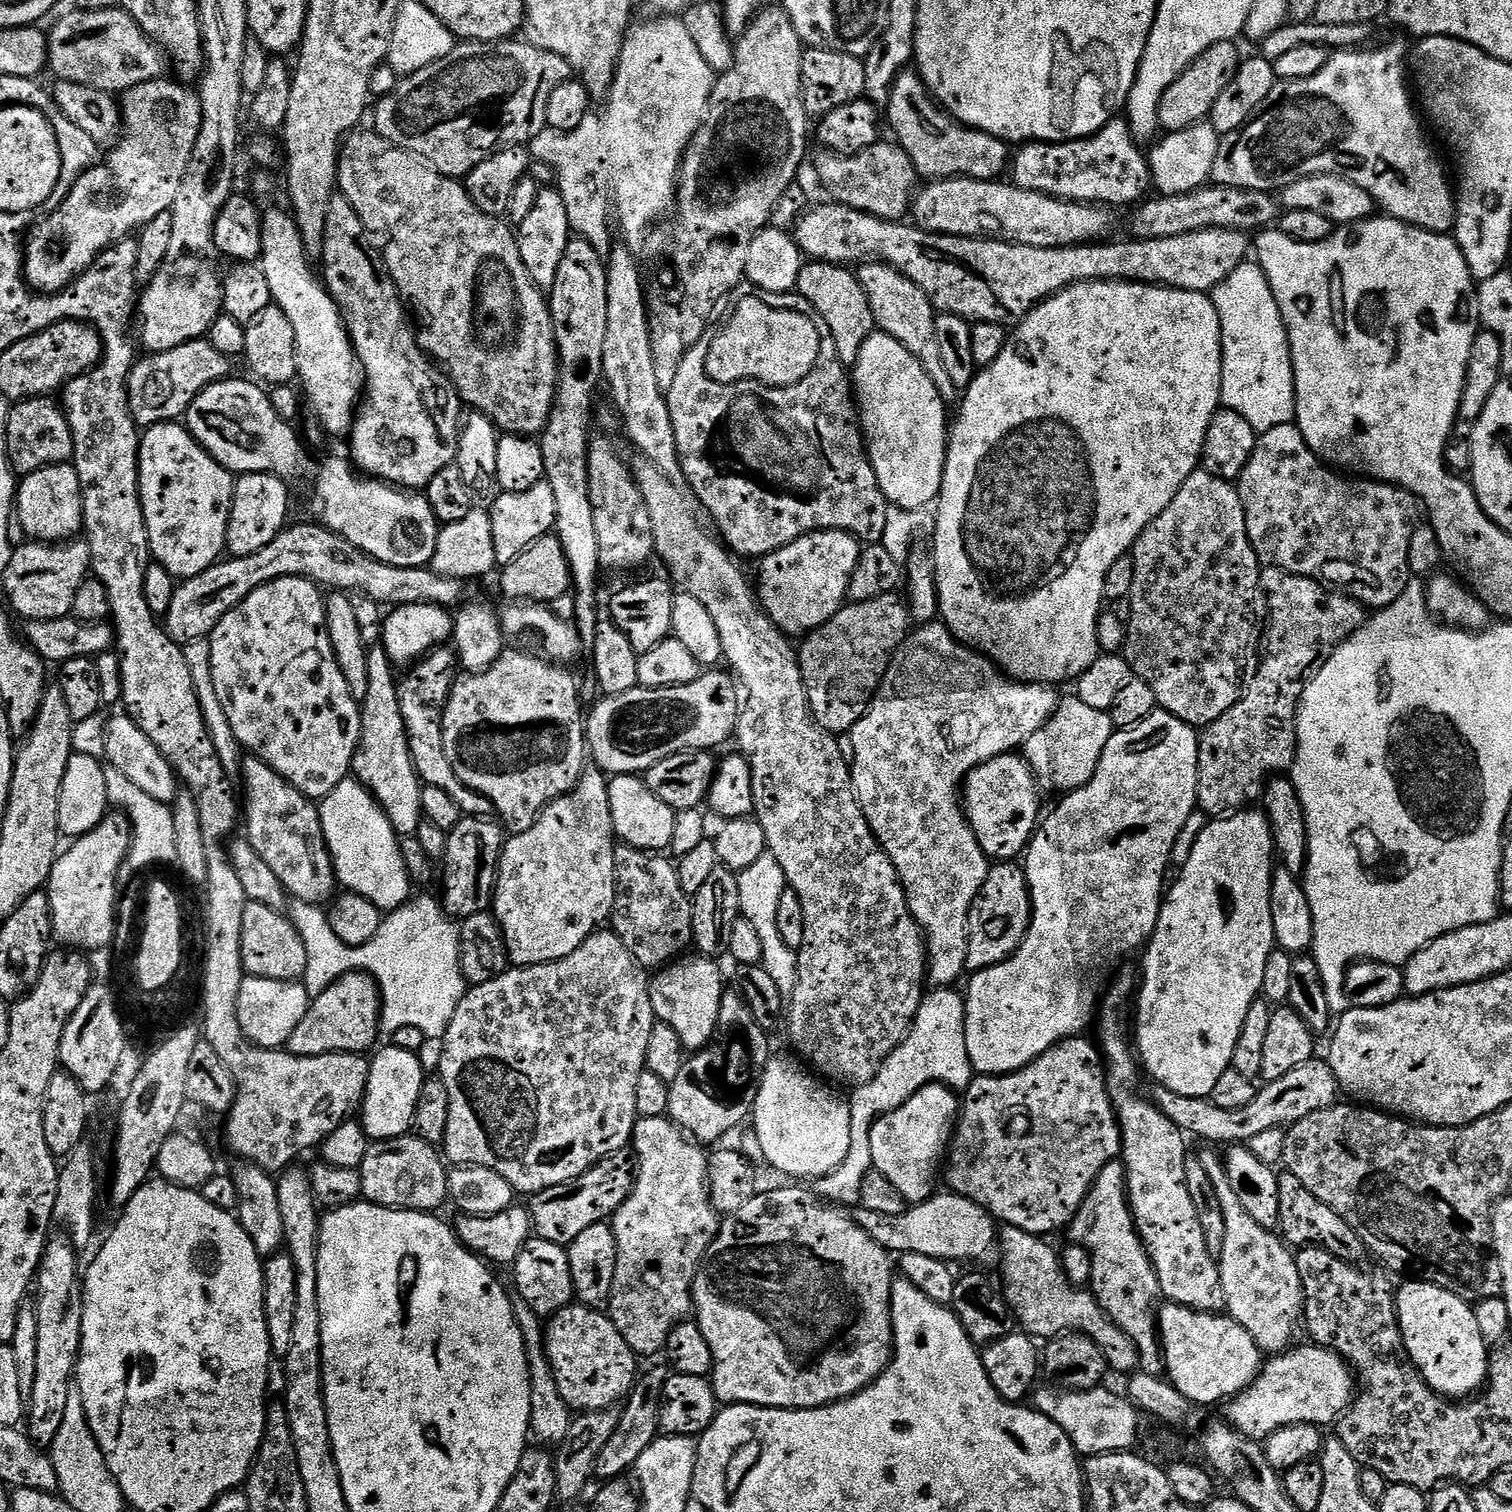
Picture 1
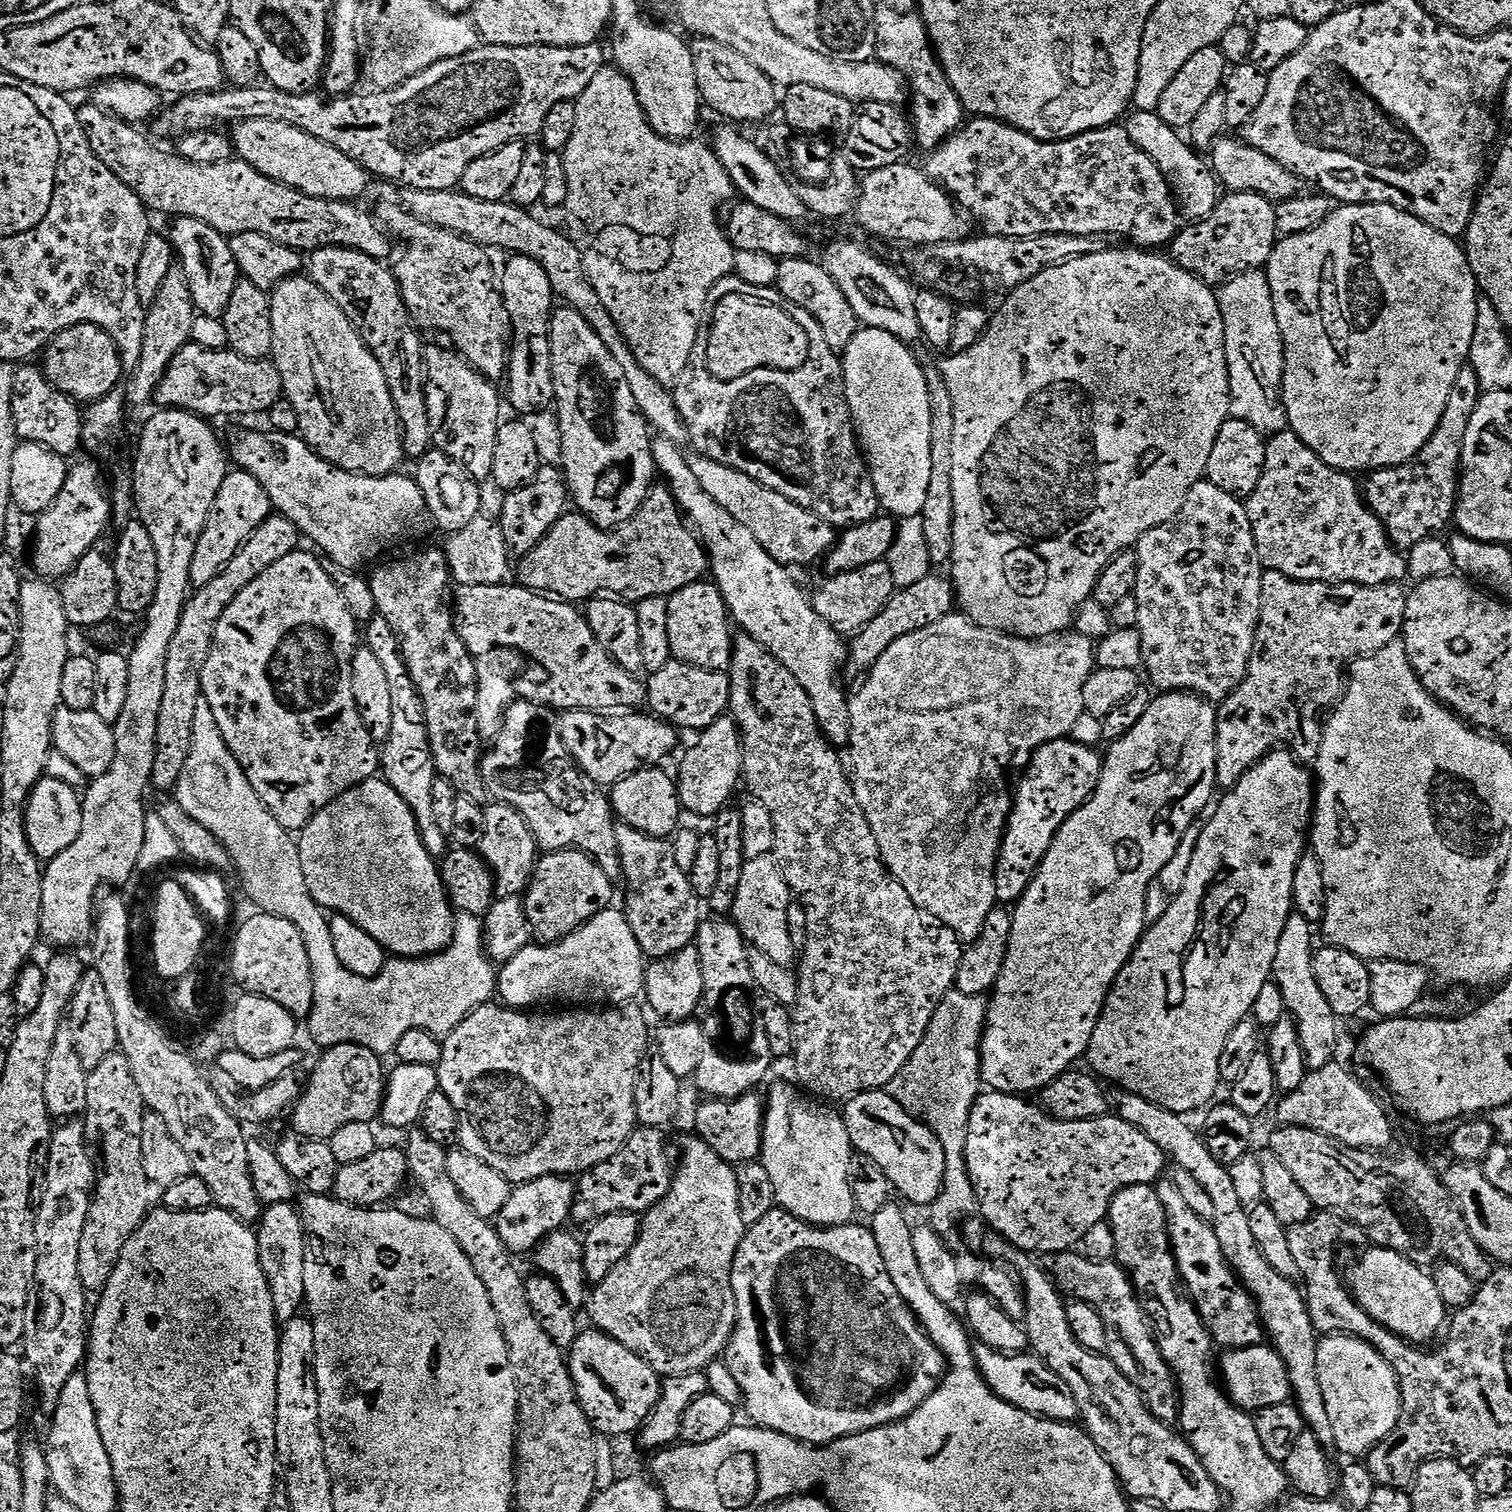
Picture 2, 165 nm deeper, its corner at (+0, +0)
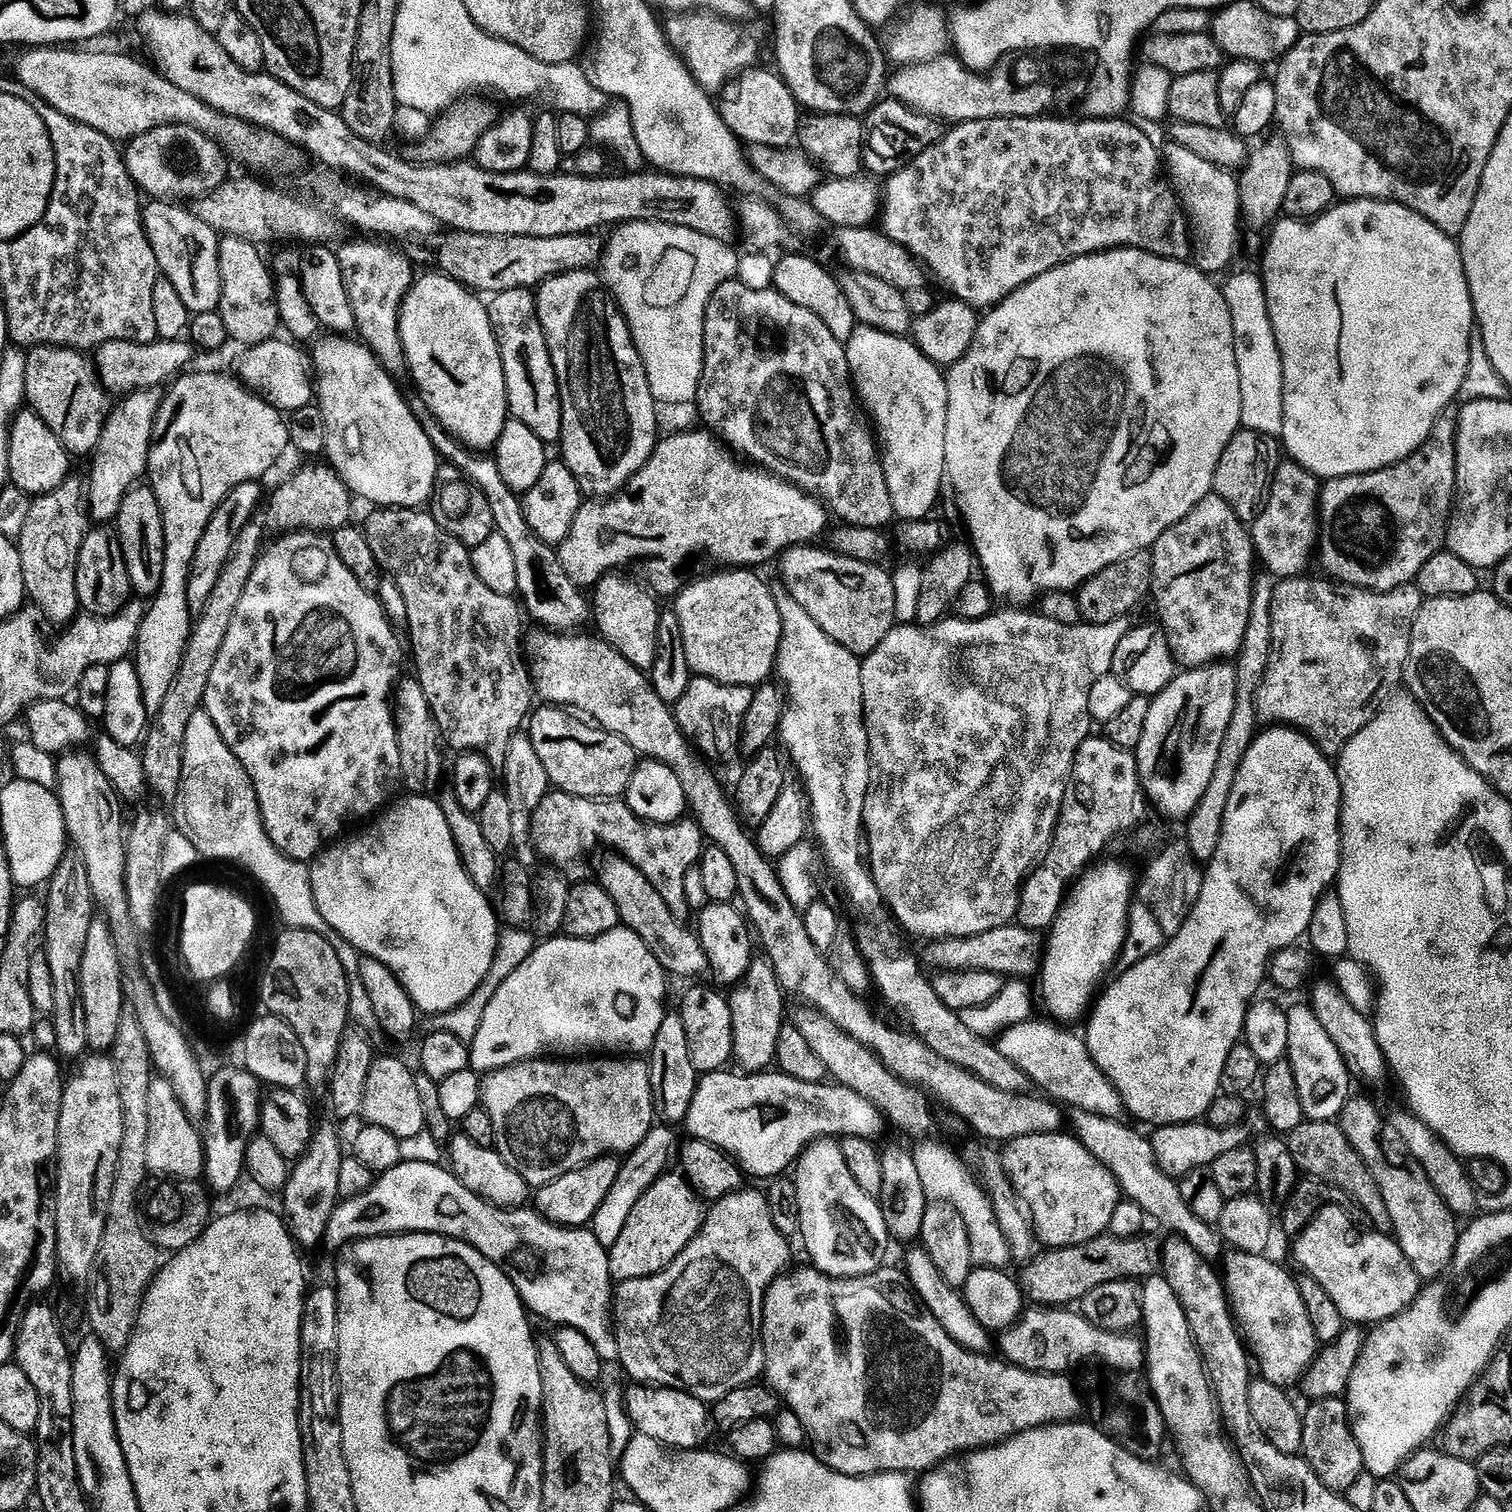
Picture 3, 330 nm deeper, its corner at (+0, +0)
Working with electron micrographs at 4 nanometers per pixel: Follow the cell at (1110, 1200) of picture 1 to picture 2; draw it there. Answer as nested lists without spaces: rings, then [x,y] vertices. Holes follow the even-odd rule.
[[[1139,1184],[1138,1186],[1130,1186],[1117,1192],[1116,1197],[1112,1199],[1112,1206],[1108,1210],[1107,1219],[1113,1232],[1113,1238],[1116,1240],[1116,1249],[1114,1251],[1115,1263],[1119,1264],[1128,1274],[1128,1279],[1132,1281],[1132,1286],[1136,1290],[1136,1295],[1140,1297],[1140,1303],[1144,1305],[1144,1311],[1148,1313],[1155,1331],[1158,1333],[1156,1341],[1162,1350],[1162,1358],[1167,1362],[1168,1368],[1172,1372],[1175,1383],[1178,1385],[1178,1401],[1179,1401],[1179,1417],[1178,1428],[1182,1433],[1188,1444],[1196,1451],[1198,1458],[1202,1462],[1202,1466],[1210,1474],[1210,1478],[1218,1487],[1225,1497],[1233,1496],[1238,1503],[1244,1504],[1245,1509],[1252,1510],[1256,1504],[1260,1504],[1264,1510],[1271,1509],[1272,1504],[1282,1499],[1284,1491],[1289,1491],[1290,1485],[1288,1482],[1288,1474],[1283,1467],[1274,1458],[1270,1458],[1270,1454],[1266,1454],[1266,1450],[1262,1446],[1262,1438],[1258,1438],[1258,1430],[1256,1429],[1255,1419],[1249,1413],[1245,1412],[1243,1408],[1236,1407],[1232,1403],[1227,1391],[1223,1387],[1216,1385],[1216,1380],[1212,1377],[1212,1348],[1214,1349],[1214,1341],[1212,1336],[1208,1333],[1208,1328],[1204,1324],[1203,1318],[1200,1316],[1196,1305],[1192,1303],[1191,1299],[1186,1298],[1182,1291],[1181,1281],[1178,1279],[1178,1269],[1176,1266],[1176,1256],[1172,1253],[1172,1239],[1168,1237],[1168,1215],[1162,1206],[1159,1193],[1157,1189],[1150,1184]]]

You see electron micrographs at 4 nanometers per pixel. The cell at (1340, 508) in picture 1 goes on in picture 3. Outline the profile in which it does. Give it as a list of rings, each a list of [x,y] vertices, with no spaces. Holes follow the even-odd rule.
[[[1287,462],[1275,469],[1272,474],[1272,492],[1268,495],[1262,514],[1250,526],[1252,544],[1256,547],[1256,555],[1261,565],[1265,564],[1267,571],[1276,578],[1300,578],[1305,575],[1308,563],[1313,563],[1318,552],[1320,538],[1320,489],[1321,481],[1312,472],[1308,472],[1295,462]]]

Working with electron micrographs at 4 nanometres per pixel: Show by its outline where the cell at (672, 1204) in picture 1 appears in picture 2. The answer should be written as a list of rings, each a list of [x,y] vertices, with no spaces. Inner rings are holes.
[[[693,1138],[688,1144],[688,1149],[684,1152],[684,1165],[681,1168],[679,1165],[678,1173],[672,1182],[672,1189],[666,1194],[666,1198],[662,1198],[655,1206],[643,1213],[640,1236],[636,1239],[636,1245],[630,1250],[630,1254],[622,1262],[618,1262],[618,1266],[614,1266],[614,1270],[610,1270],[610,1274],[606,1274],[606,1278],[598,1281],[593,1287],[596,1288],[593,1292],[591,1289],[586,1309],[588,1308],[589,1318],[596,1323],[593,1325],[599,1331],[612,1336],[618,1342],[622,1342],[622,1346],[626,1346],[626,1350],[638,1354],[654,1371],[660,1373],[663,1368],[668,1368],[668,1356],[664,1356],[664,1348],[660,1348],[660,1344],[656,1344],[656,1340],[652,1340],[652,1332],[648,1332],[648,1304],[652,1304],[652,1296],[656,1296],[656,1288],[660,1288],[660,1284],[668,1284],[668,1276],[672,1276],[672,1272],[682,1274],[683,1272],[693,1272],[695,1268],[704,1268],[704,1272],[708,1272],[708,1288],[716,1288],[716,1276],[724,1276],[724,1268],[732,1268],[728,1264],[728,1260],[734,1260],[738,1254],[738,1246],[742,1242],[745,1231],[746,1226],[742,1222],[742,1210],[738,1198],[738,1178],[736,1177],[735,1167],[729,1164],[727,1160],[723,1160],[707,1142],[699,1138]]]

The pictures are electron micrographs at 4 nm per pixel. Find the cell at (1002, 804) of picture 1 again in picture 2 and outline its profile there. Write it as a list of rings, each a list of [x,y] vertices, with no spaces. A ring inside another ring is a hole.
[[[1065,738],[1046,742],[1031,753],[1029,760],[1032,761],[1020,782],[1020,790],[1015,791],[1012,813],[1008,816],[1008,831],[1000,843],[1000,857],[996,859],[996,896],[999,899],[1015,902],[1024,895],[1060,825],[1092,799],[1102,767],[1101,753],[1094,749],[1074,738]]]

